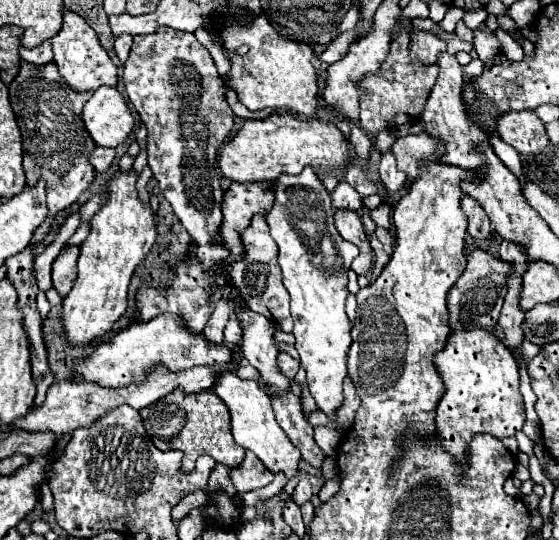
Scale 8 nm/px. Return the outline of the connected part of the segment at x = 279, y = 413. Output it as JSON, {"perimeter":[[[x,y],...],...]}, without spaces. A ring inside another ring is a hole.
{"perimeter":[[[281,393],[281,397],[271,395],[271,405],[277,423],[287,433],[291,443],[301,451],[303,459],[315,469],[321,469],[325,453],[317,447],[313,439],[313,427],[309,425],[309,421],[305,421],[299,397],[295,397],[293,393]]]}

